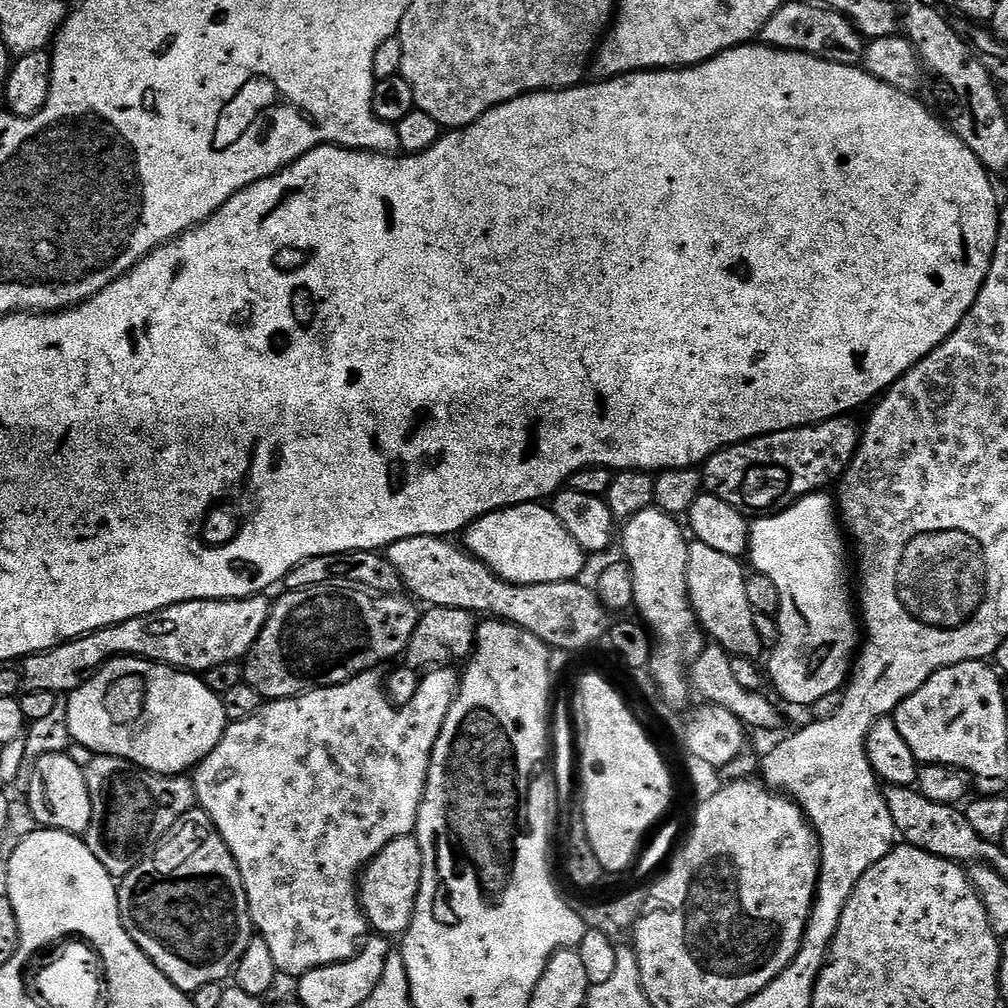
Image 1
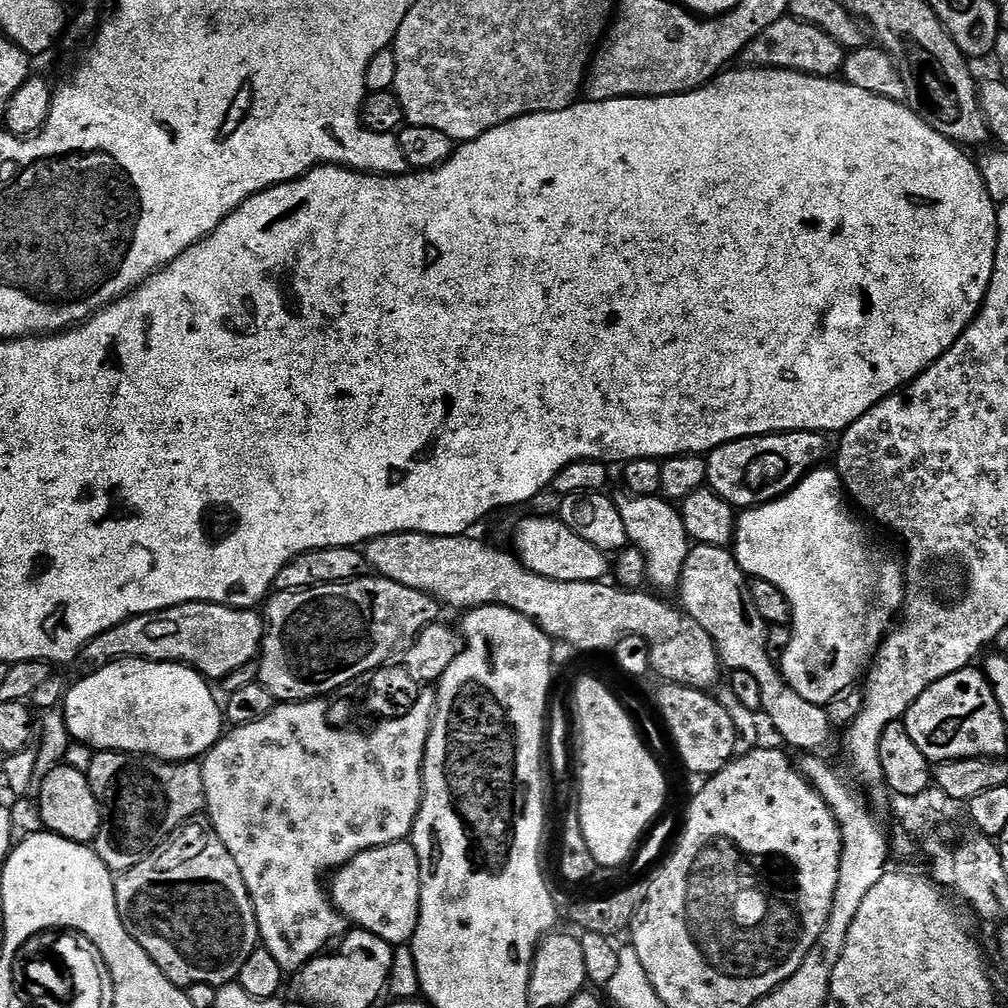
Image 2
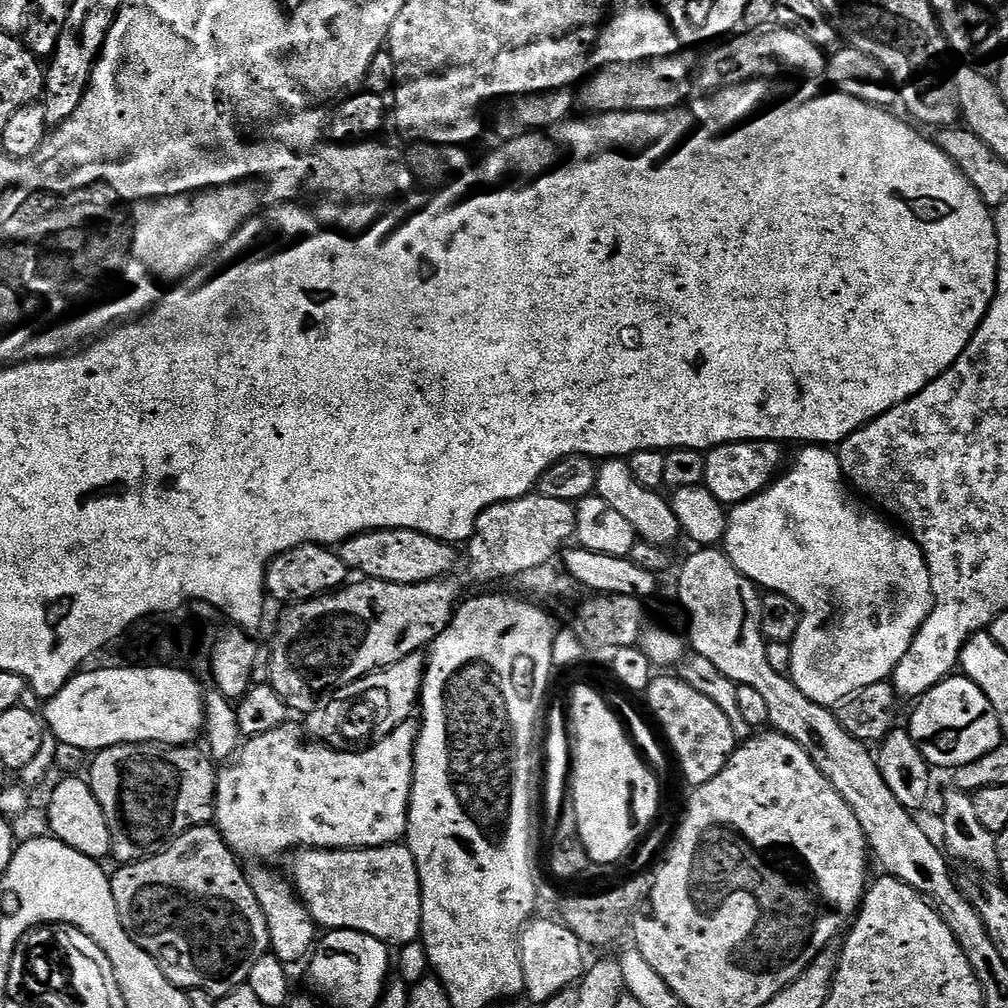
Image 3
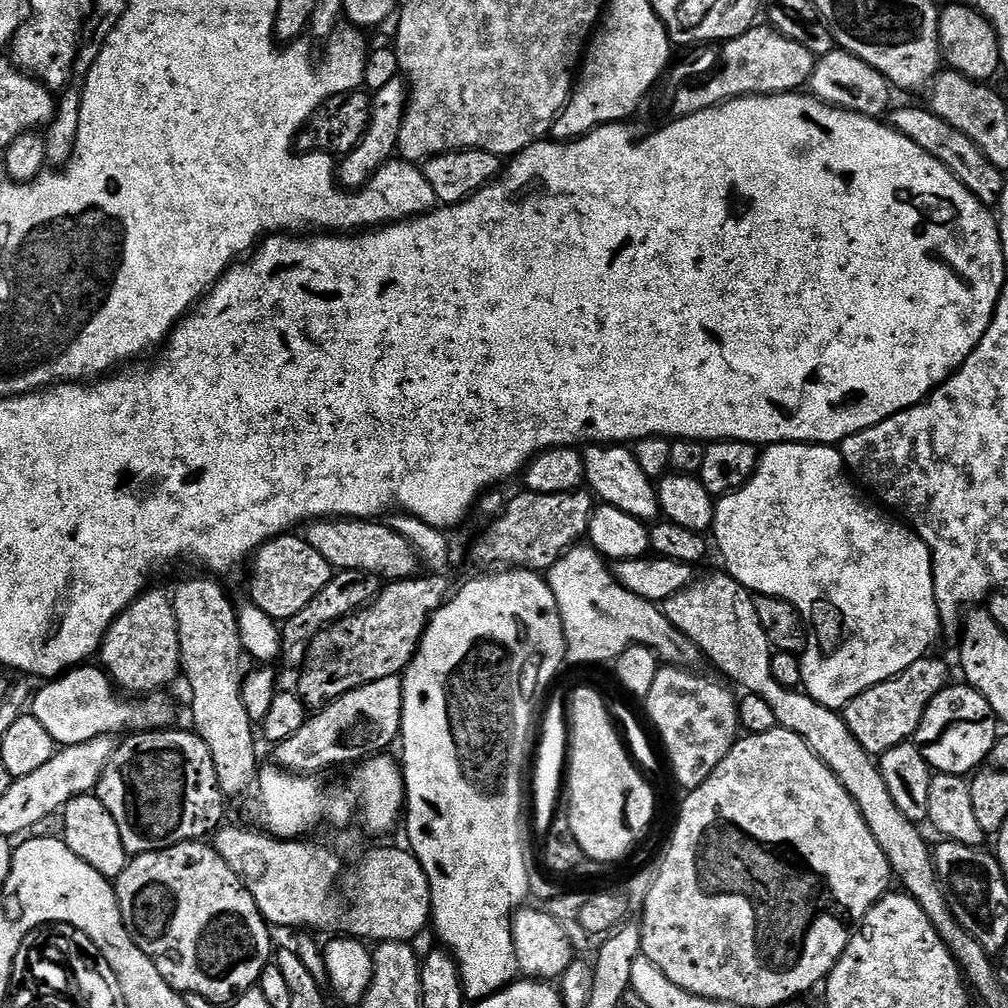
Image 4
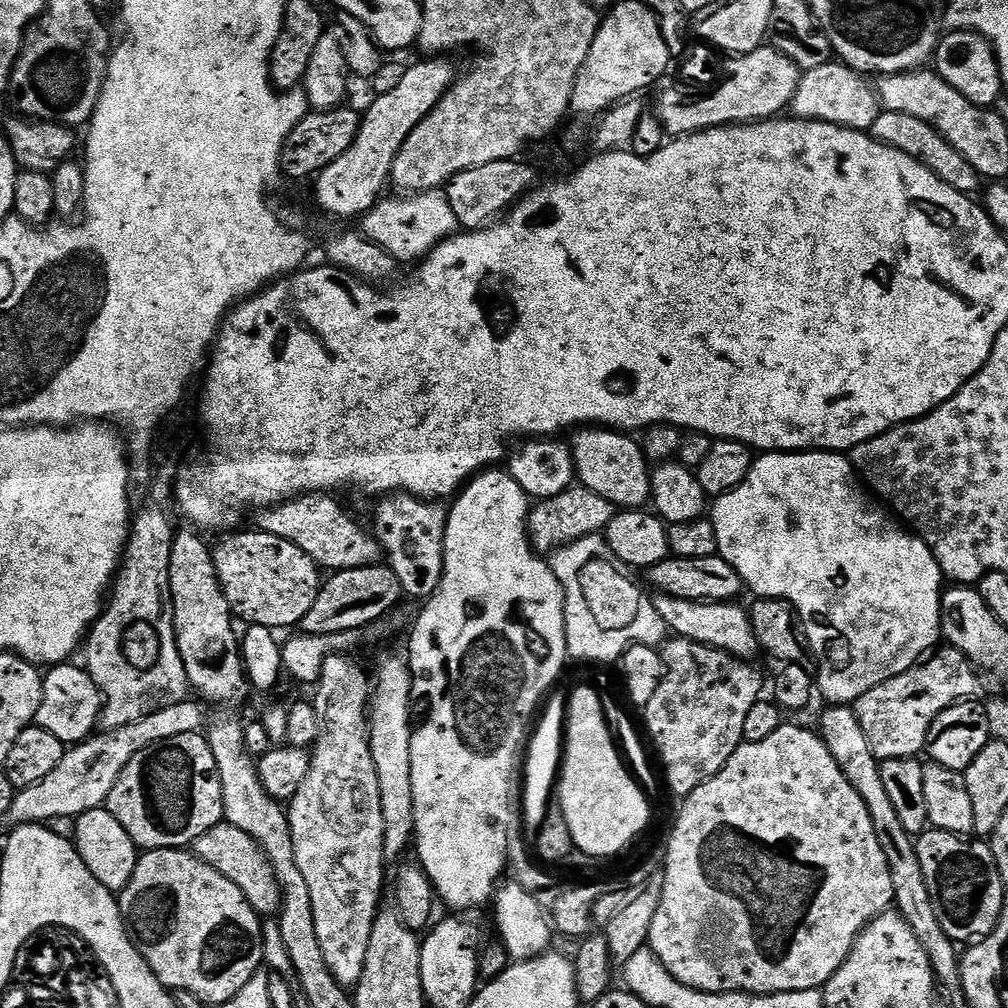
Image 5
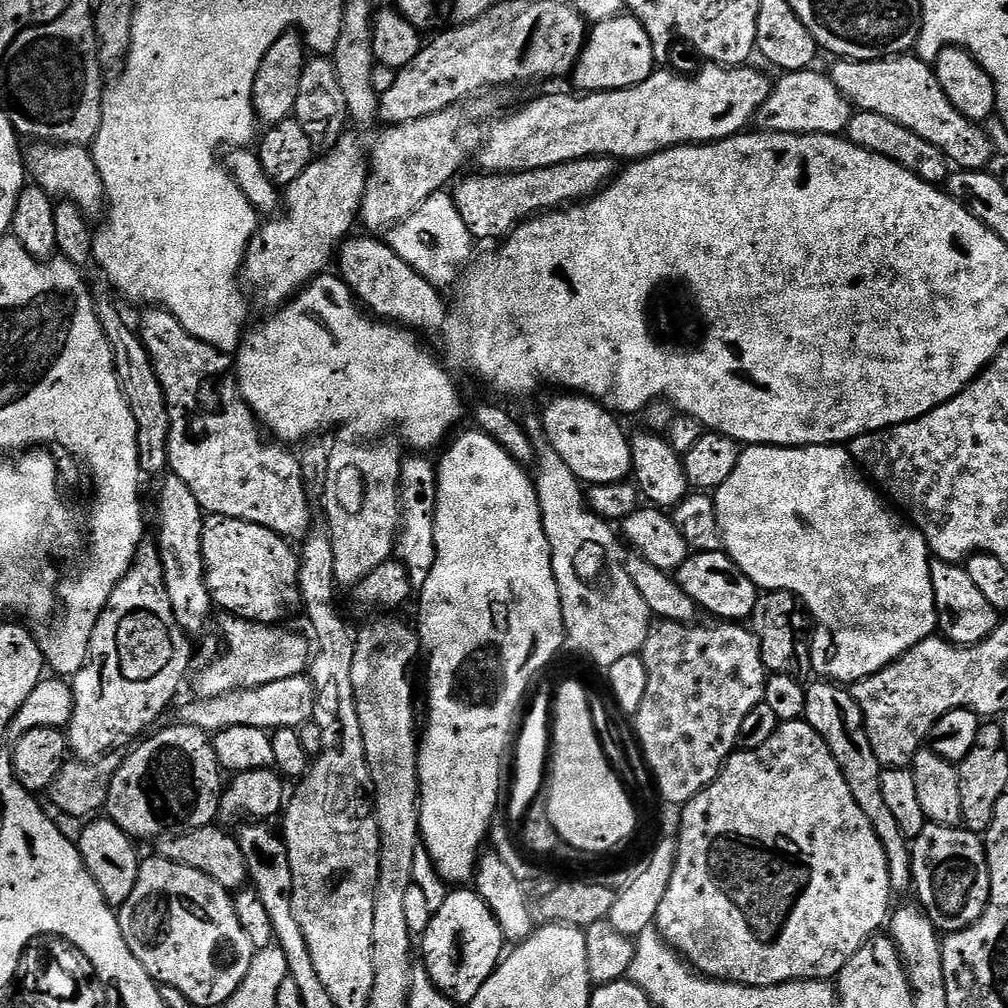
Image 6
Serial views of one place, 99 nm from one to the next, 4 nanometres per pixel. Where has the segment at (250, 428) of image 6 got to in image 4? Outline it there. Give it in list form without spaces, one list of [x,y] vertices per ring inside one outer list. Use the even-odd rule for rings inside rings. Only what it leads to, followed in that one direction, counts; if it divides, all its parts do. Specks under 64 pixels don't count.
[[[321,518],[307,525],[306,539],[333,569],[369,572],[388,582],[407,580],[417,575],[418,559],[411,542],[396,533],[387,523],[375,519]]]

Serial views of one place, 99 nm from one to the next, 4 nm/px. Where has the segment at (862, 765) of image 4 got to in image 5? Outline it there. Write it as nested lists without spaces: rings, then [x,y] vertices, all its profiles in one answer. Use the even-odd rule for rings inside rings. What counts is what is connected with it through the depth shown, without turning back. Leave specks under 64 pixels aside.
[[[663,594],[651,597],[653,606],[658,610],[662,622],[669,633],[675,634],[681,640],[693,640],[705,644],[707,648],[717,648],[738,660],[752,662],[761,651],[752,629],[749,613],[739,608],[736,602],[705,602],[702,600],[683,600]]]

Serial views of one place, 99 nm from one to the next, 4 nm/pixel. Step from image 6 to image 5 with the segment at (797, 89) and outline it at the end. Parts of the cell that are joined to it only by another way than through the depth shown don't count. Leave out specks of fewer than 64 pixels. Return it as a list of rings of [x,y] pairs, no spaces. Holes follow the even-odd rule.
[[[829,62],[807,69],[801,75],[798,90],[792,99],[791,115],[802,120],[821,120],[843,128],[857,128],[859,132],[868,132],[874,126],[874,118],[878,118],[882,111],[882,105],[873,85],[864,80],[867,79],[861,73],[843,62]]]

